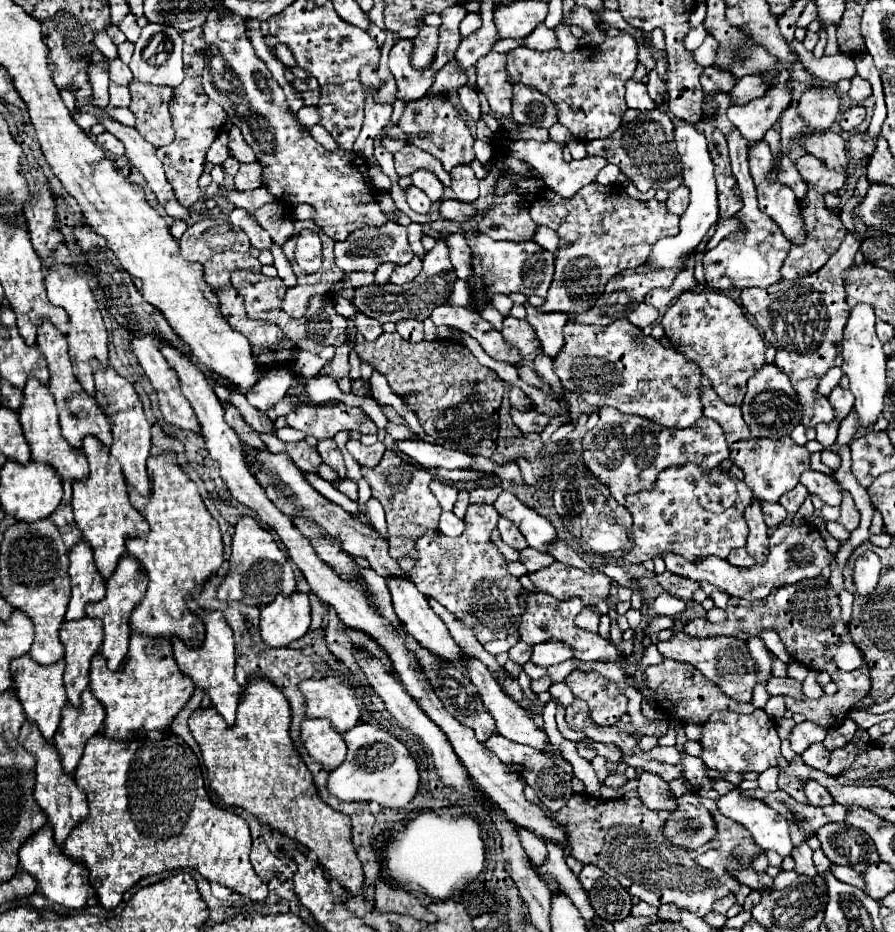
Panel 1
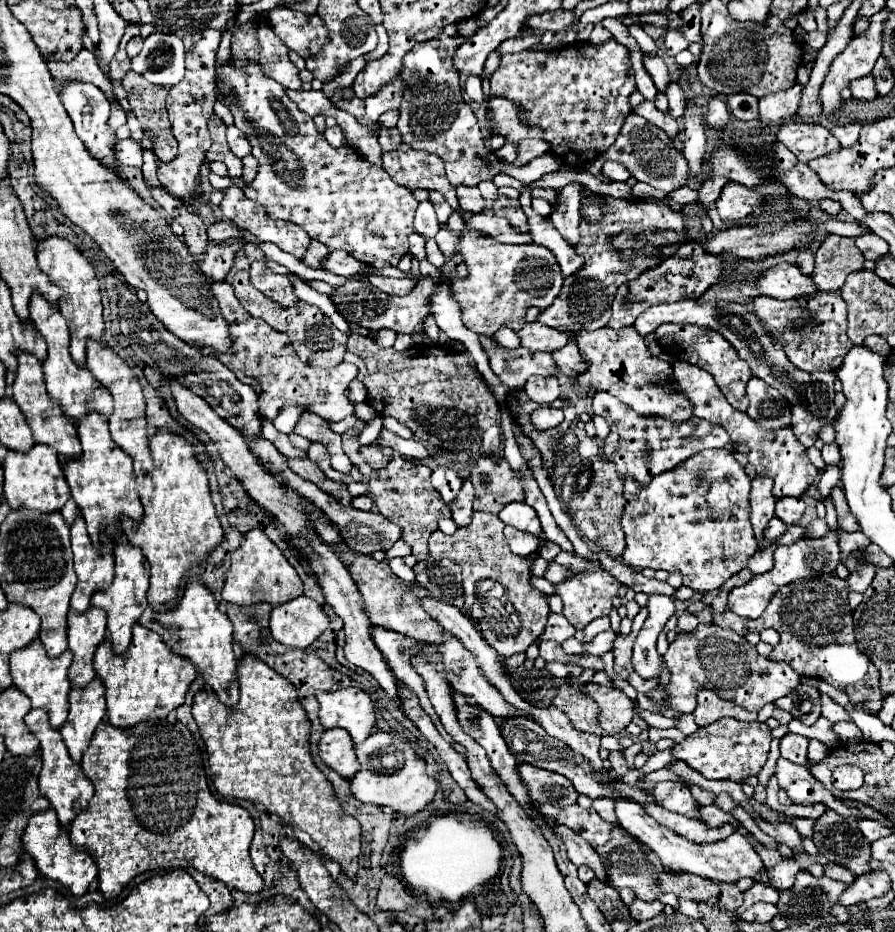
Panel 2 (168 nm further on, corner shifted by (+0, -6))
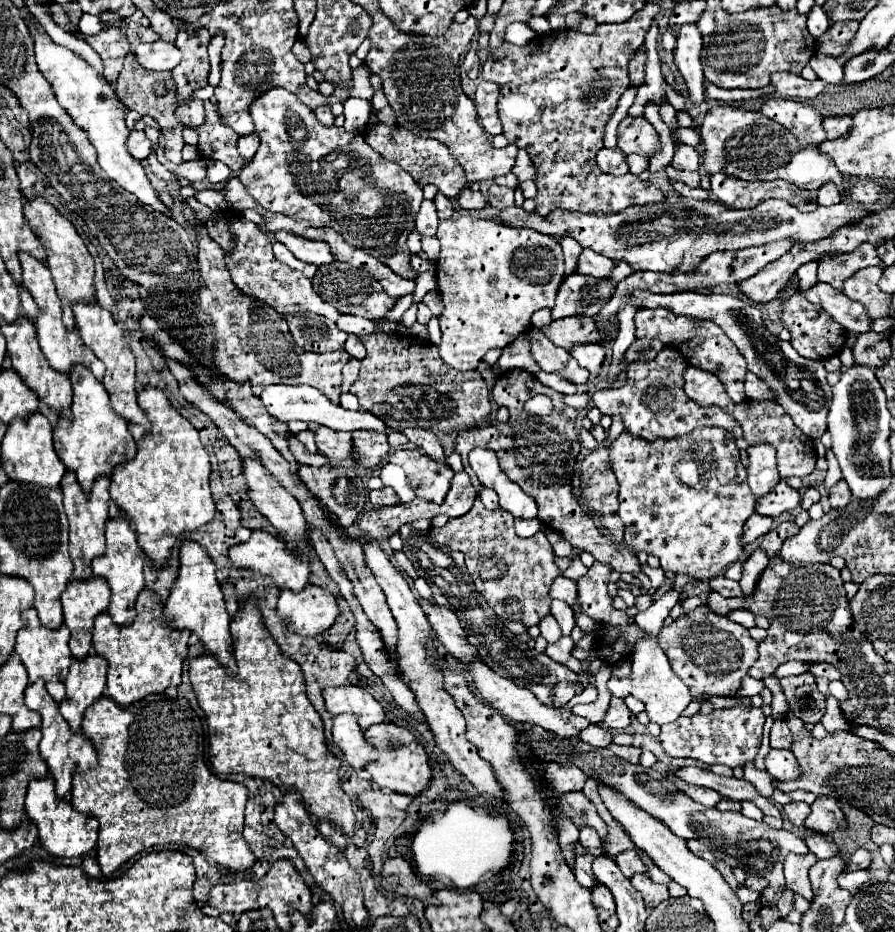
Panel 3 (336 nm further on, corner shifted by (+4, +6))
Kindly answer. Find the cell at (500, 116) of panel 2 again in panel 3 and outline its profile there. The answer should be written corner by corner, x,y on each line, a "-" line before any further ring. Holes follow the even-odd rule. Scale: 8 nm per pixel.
482,80
478,84
478,90
476,90
476,110
478,110
478,116
482,120
482,126
488,134
502,134
502,124
500,124
500,118
498,118
498,110
496,110
496,102
498,102
498,94
500,94
500,88
492,82
486,82

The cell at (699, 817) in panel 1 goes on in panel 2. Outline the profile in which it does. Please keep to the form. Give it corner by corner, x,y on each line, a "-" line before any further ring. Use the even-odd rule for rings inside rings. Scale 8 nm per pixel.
700,806
700,820
704,822
704,824
708,824
708,826
722,826
722,824
726,824
726,822
730,822
730,824
738,824
736,820
732,820
728,814
724,814
720,808
716,808
716,806

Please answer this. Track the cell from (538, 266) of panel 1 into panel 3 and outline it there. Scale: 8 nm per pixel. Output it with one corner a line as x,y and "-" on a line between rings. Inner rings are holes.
472,216
440,220
436,238
442,244
440,258
436,262
436,278
444,302
444,310
440,314
440,358
460,372
476,370
488,350
502,350
512,344
520,334
528,332
528,326
532,324
530,318
536,310
554,308
556,292
564,276
562,246
554,236
540,234
528,228
510,228
502,222
478,220

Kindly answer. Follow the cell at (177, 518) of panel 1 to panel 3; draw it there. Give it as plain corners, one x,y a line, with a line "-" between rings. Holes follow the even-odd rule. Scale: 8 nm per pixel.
144,386
138,394
138,402
148,414
150,430
144,432
140,426
130,424
132,434
140,436
138,454
114,470
108,492
134,524
138,542
148,558
152,558
156,566
162,566
180,532
196,530
216,514
208,486
210,460
198,438
198,430
176,412
162,390

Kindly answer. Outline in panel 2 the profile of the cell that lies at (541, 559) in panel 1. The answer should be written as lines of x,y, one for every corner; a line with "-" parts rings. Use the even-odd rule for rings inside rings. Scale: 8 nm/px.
550,562
550,564
548,564
548,570
546,570
546,574
544,574
544,578
554,584
554,582
564,580
564,578
570,576
570,574
572,574
572,570
568,570
566,566
560,566
560,564
556,564
556,562

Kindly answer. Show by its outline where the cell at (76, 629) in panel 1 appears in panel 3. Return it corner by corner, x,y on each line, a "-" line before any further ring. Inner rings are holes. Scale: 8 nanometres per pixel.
72,578
62,592
64,624
70,628
70,650
76,660
82,660
92,650
94,618
106,610
110,602
110,586
102,578
78,582

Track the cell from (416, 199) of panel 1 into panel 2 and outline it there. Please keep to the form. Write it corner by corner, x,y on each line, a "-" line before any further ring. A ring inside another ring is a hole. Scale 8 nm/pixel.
424,200
418,204
418,210
416,210
416,220
414,220
414,230
426,238
434,238
436,232
440,230
440,222
436,220
436,214
434,214
434,206
432,202

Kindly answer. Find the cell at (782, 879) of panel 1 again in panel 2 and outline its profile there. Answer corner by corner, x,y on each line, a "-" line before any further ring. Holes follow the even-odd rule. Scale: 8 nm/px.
756,882
750,890
744,892
744,902
742,906
736,910
736,914
740,916
744,910
748,910
748,906
752,906
754,902
776,902
780,896
780,890
774,888
774,886
768,886
768,884
762,884
762,882

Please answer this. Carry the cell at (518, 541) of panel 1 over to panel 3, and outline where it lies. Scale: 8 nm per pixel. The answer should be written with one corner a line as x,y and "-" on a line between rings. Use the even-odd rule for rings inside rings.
522,518
516,520
516,534
522,536
522,538
530,538
530,536
538,534
542,528
544,528
544,524
538,518
534,518
534,520
522,520

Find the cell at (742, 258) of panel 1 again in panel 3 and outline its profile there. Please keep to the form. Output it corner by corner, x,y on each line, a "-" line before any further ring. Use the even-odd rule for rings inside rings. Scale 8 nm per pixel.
818,282
814,288
804,292
804,296
812,304
822,306
848,332
860,334
860,332
868,332
872,326
872,318
866,314
866,308
862,304
846,298
846,294
834,290
832,286

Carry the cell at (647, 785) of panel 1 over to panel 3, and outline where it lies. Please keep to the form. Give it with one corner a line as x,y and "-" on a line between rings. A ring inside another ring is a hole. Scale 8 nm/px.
668,776
668,780
670,780
670,782
674,782
674,784
678,786
678,790
682,790
684,794
688,794
692,800
696,800
696,802
700,802
700,804
704,804
704,806
708,806
708,808
714,808
714,806
722,800
722,796
720,796
718,792
710,790
710,788
692,786
692,784
686,784
686,782
682,782
682,780
678,780
678,778
672,778
672,776

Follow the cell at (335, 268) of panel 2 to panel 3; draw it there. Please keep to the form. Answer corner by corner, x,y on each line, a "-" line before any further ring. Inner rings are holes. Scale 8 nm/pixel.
278,230
274,236
276,236
278,242
282,242
302,262
310,262
310,264
322,266
322,264
328,264
328,262
334,260
334,256
330,252
330,246
326,242
306,240
302,236
288,234
286,230

